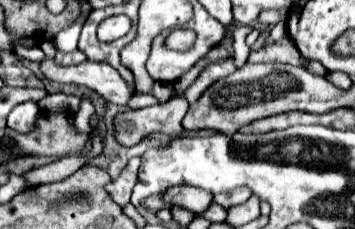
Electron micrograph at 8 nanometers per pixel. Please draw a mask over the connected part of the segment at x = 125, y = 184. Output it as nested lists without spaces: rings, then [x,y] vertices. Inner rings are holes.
[[[140,157],[132,158],[128,162],[128,166],[122,170],[122,174],[114,182],[110,182],[105,186],[105,190],[119,206],[125,206],[130,203],[132,188],[134,188],[134,184],[137,182],[140,164]]]

